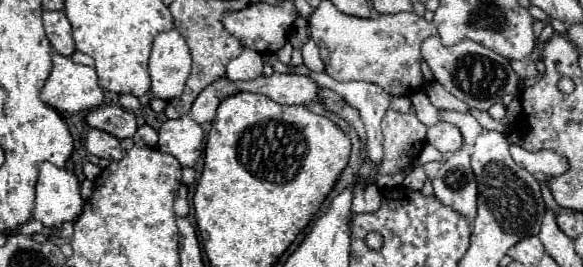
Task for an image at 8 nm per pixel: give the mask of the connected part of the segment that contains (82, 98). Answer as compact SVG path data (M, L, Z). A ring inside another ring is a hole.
M53 54L53 70L41 90L41 100L59 112L83 112L103 104L95 68L75 64L71 58Z

